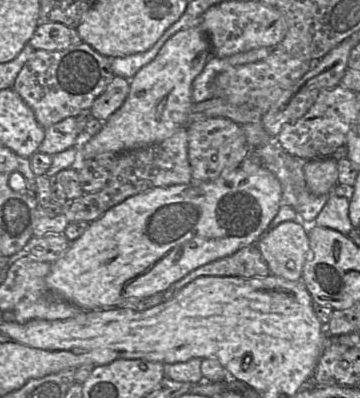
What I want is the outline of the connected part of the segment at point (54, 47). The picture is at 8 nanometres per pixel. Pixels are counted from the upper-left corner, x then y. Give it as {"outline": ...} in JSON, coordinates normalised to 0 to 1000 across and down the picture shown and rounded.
{"outline":[[[111,58],[81,111],[100,126],[158,128],[183,126],[228,106],[214,73],[172,58]]]}

